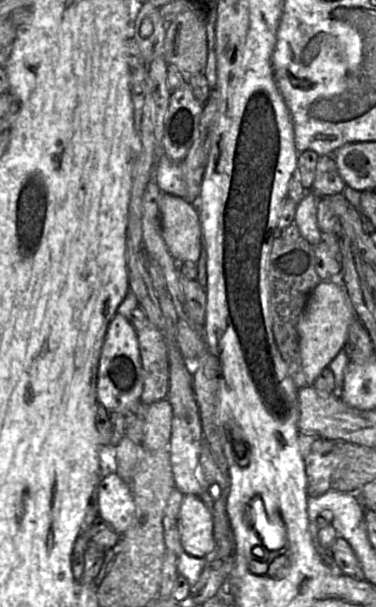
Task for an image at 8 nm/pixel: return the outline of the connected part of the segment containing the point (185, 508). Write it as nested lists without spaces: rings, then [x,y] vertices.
[[[199,495],[184,496],[178,525],[184,552],[197,558],[204,558],[213,550],[215,545],[213,517]]]

